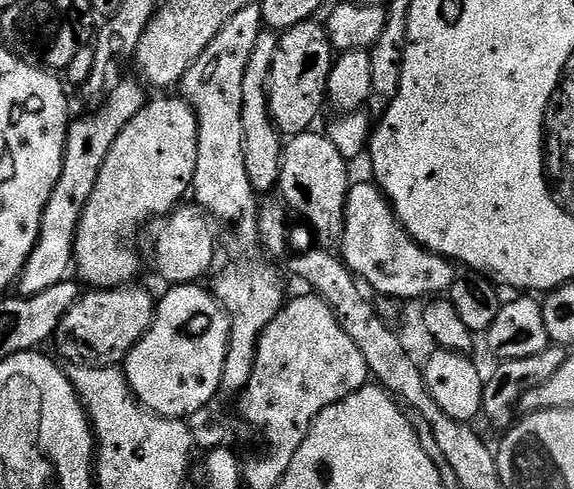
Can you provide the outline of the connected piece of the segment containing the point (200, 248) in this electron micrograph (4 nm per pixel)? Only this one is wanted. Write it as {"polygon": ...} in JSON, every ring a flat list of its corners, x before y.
{"polygon":[[196,205,185,206,178,206,176,211,160,220,161,228,153,239,153,263,169,285,196,284,203,280,201,278,212,269,213,258,217,255,217,235,213,232,210,216]]}

